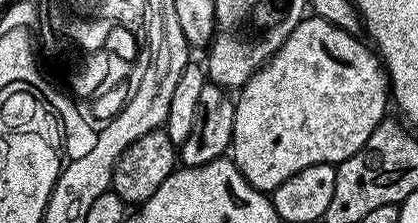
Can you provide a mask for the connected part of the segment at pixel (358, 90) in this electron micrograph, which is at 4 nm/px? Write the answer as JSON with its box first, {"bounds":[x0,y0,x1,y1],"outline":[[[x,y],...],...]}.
{"bounds":[232,16,390,192],"outline":[[[307,16],[270,61],[237,91],[232,161],[256,190],[273,192],[288,176],[296,176],[296,172],[312,164],[337,164],[348,160],[348,156],[362,149],[370,133],[387,117],[390,80],[382,59],[362,40],[336,28],[336,24],[328,24],[328,20]]]}

